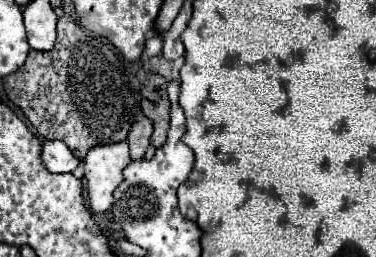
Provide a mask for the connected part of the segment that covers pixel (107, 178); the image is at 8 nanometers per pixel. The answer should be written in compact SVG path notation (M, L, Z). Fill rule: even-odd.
M127 142L111 146L95 146L87 152L83 160L87 196L91 214L109 210L113 204L113 190L123 178L123 168L131 162Z

